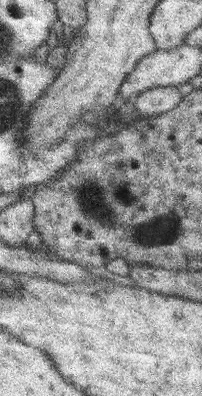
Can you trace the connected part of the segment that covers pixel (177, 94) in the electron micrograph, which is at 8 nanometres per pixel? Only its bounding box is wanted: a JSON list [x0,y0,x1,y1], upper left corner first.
[133,86,184,119]

